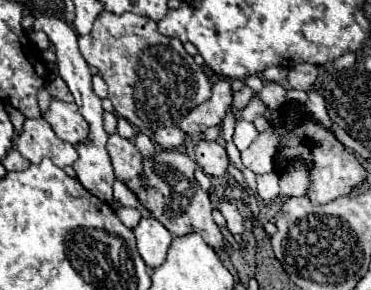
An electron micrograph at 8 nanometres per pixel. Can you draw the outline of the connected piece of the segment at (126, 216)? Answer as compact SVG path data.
M117 200L113 202L113 210L115 210L115 214L119 214L119 220L121 220L127 228L135 228L135 226L139 224L139 220L141 220L139 210L135 210L135 208L123 208Z

